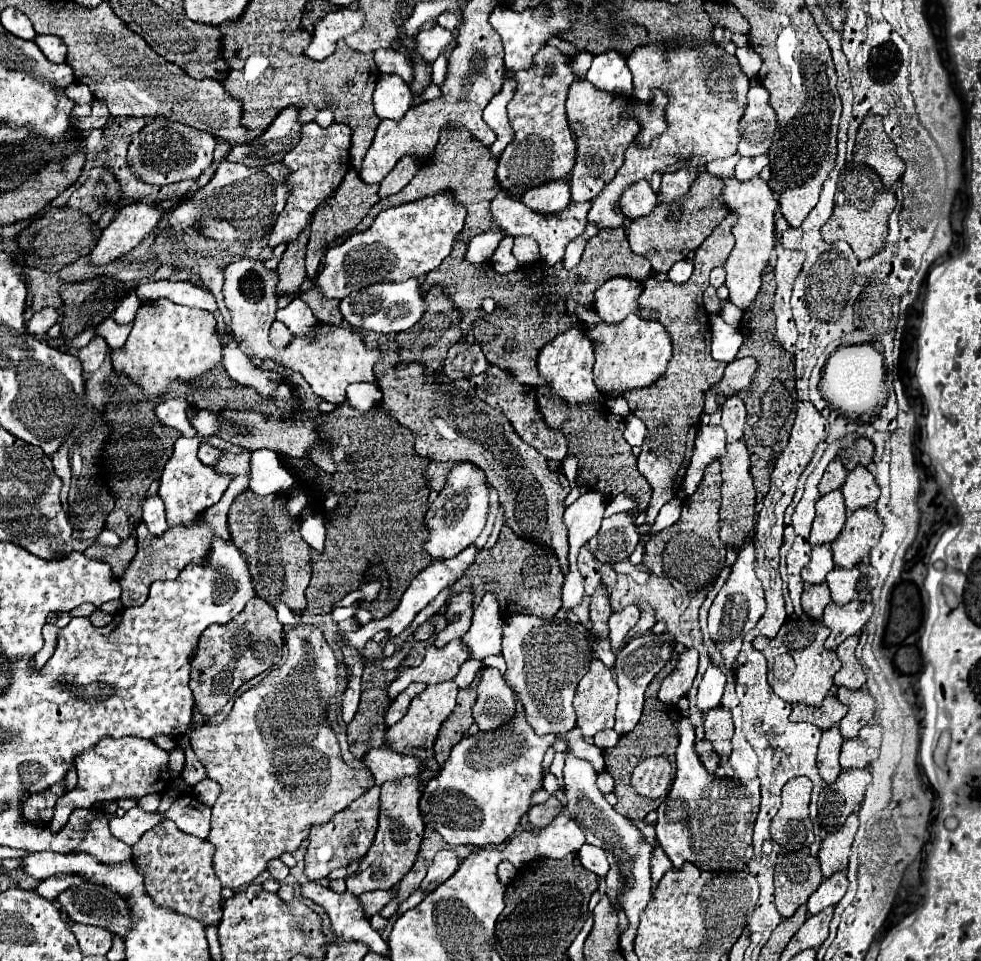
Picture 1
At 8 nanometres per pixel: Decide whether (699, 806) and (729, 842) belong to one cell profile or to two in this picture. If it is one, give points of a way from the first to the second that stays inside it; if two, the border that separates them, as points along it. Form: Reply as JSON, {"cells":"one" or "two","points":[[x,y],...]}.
{"cells":"one","points":[[716,820]]}

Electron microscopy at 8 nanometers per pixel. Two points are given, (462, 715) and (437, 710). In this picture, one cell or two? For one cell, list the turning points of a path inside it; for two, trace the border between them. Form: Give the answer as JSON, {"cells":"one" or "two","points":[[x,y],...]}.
{"cells":"two","points":[[440,769],[434,759],[433,744],[436,742],[442,723],[455,709],[459,688]]}

